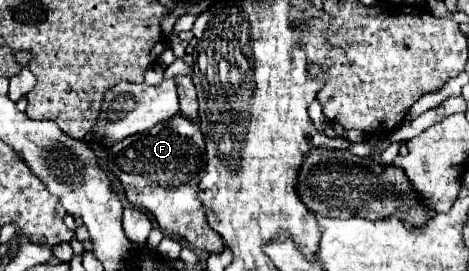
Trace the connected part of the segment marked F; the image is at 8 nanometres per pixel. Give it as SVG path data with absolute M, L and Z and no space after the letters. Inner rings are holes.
M183 113L169 121L157 123L153 129L125 137L111 145L111 171L119 177L127 199L137 207L149 211L159 227L171 235L179 235L193 247L209 253L221 253L223 241L209 229L205 207L199 201L199 179L203 175L207 157L205 141L199 123L187 119Z

